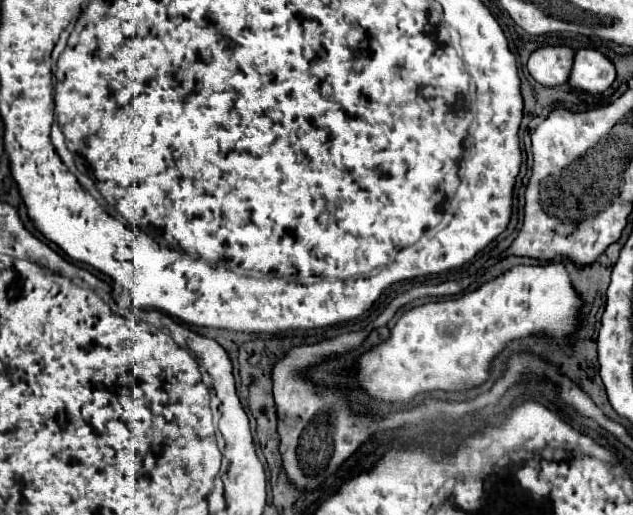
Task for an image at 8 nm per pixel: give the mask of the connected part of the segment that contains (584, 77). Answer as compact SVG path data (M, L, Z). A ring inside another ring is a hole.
M584 48L576 52L570 84L590 94L604 92L616 80L616 66L598 50Z

